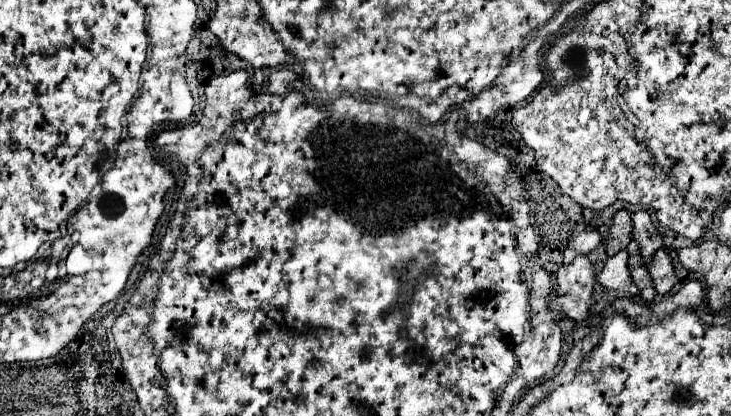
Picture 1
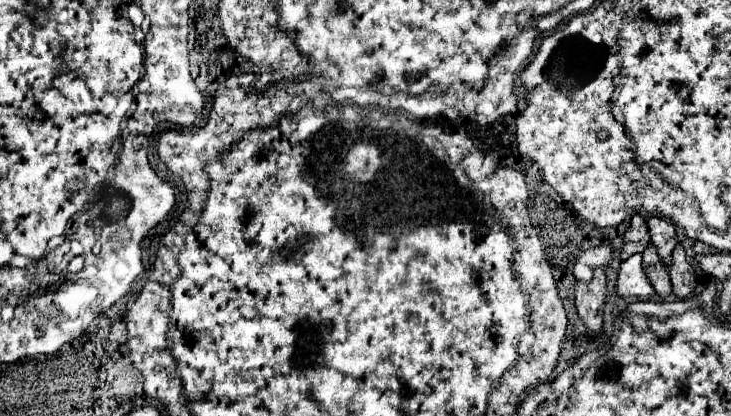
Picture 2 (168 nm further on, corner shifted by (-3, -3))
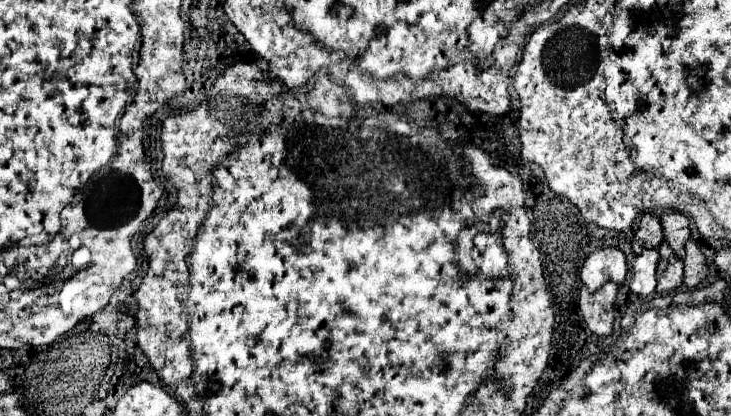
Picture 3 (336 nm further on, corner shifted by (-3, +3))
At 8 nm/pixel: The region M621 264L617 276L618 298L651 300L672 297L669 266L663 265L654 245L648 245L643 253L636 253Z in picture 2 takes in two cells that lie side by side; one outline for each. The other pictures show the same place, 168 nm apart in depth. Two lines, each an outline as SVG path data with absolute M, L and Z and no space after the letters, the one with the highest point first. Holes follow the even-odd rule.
M648 245L642 253L642 266L648 280L652 283L658 299L670 299L672 297L672 282L669 274L669 266L664 266L658 256L658 250L654 245Z
M636 253L622 262L617 280L617 296L620 299L636 297L638 300L656 299L657 293L642 266L643 255Z

